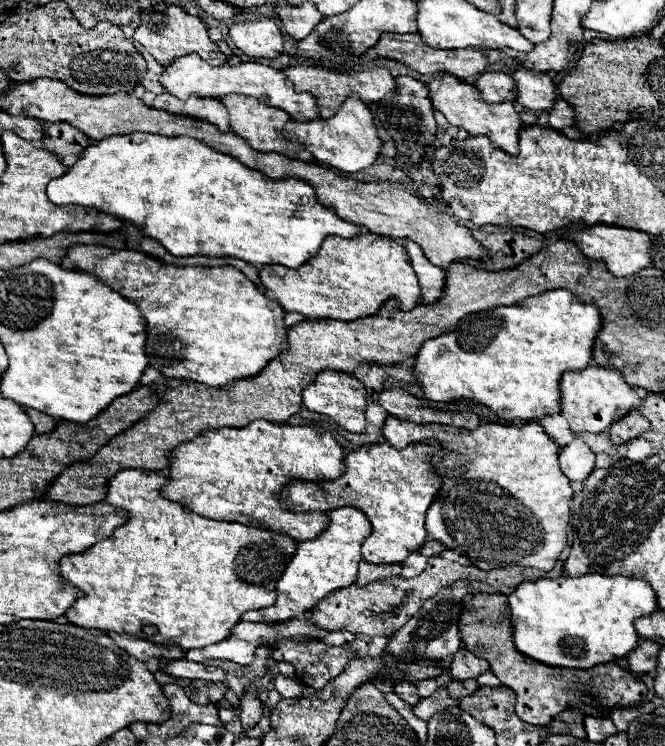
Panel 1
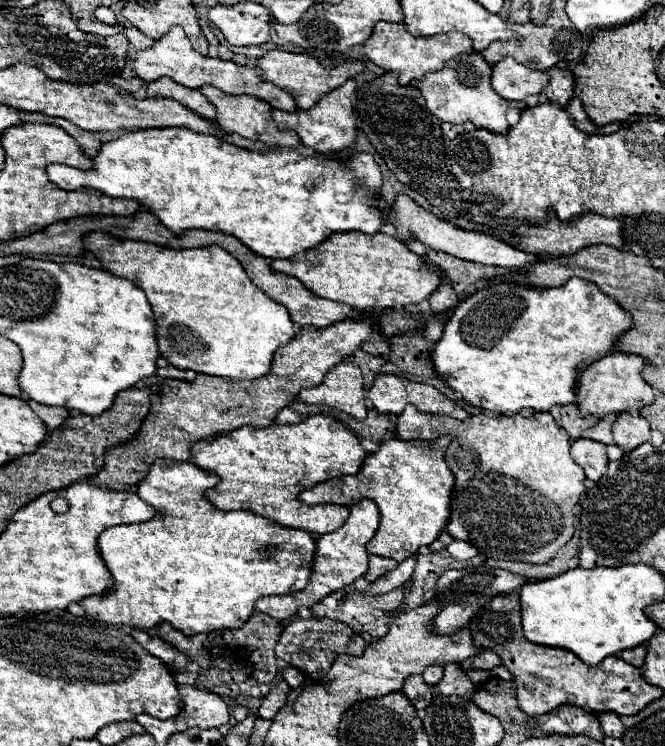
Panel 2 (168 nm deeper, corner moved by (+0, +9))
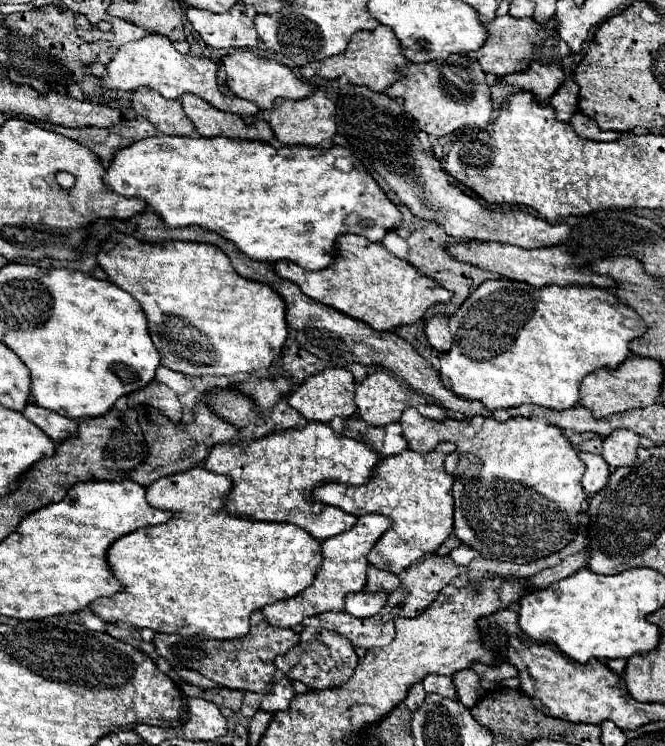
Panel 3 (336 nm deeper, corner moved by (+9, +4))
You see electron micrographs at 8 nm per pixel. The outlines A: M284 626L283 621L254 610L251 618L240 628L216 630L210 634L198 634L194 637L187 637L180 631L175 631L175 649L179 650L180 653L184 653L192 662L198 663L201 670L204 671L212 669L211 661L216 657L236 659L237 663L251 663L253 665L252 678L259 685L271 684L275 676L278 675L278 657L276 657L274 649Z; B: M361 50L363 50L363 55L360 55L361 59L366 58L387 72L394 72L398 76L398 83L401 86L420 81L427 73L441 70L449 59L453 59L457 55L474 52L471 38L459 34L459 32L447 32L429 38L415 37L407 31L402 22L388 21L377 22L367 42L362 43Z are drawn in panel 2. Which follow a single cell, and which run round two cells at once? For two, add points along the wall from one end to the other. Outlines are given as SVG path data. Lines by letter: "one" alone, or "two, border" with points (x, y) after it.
A: one
B: one

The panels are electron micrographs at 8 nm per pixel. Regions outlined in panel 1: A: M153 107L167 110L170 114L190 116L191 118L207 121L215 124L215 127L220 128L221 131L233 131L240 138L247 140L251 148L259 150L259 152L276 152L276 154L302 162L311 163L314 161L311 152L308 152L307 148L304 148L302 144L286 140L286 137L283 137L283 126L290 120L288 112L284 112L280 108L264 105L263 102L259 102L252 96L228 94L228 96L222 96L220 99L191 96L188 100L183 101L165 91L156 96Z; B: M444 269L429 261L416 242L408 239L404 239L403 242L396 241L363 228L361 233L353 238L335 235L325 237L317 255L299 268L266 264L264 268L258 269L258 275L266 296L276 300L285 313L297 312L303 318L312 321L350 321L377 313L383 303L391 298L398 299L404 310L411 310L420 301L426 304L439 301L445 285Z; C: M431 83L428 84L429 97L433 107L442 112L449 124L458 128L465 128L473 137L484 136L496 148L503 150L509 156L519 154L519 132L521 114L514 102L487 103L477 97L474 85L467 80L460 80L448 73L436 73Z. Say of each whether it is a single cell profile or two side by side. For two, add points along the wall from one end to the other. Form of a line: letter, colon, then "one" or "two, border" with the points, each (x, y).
A: two, border (221, 99), (227, 111), (230, 130)
B: two, border (403, 242), (411, 267), (417, 278), (420, 300)
C: one

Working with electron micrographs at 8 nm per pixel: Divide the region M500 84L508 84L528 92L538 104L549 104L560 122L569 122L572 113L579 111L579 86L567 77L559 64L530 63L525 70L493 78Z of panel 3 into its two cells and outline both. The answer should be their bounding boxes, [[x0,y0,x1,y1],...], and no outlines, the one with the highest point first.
[[493,62,567,104],[549,77,579,122]]

